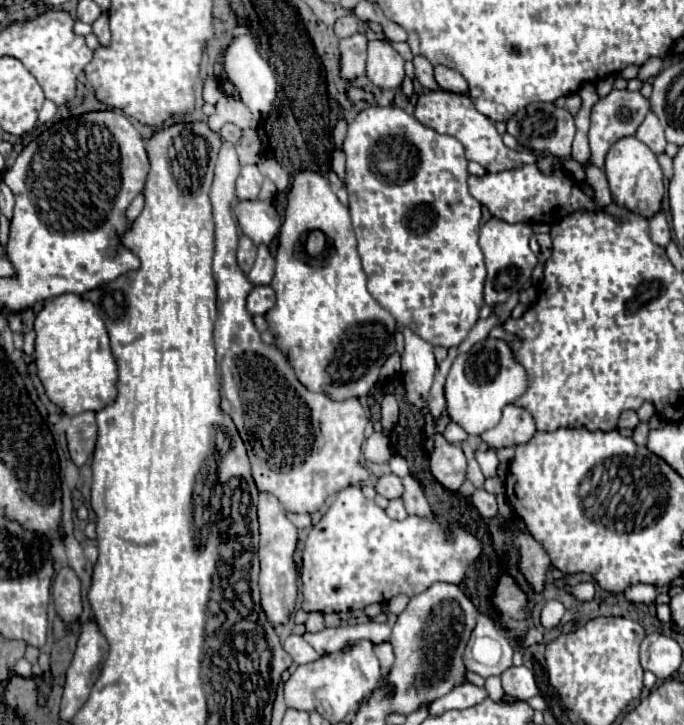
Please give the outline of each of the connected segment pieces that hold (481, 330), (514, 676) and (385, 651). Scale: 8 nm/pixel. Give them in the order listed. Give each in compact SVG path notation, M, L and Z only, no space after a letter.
M492 314L490 318L486 318L486 320L478 320L478 324L470 330L470 334L468 334L468 338L458 346L459 353L468 353L468 350L474 346L474 344L478 344L480 340L484 340L488 334L490 334L490 330L496 326L496 314Z
M510 666L500 678L502 678L502 688L508 696L528 700L538 694L534 674L526 666Z
M382 642L382 644L376 644L374 646L374 652L380 660L380 672L382 672L382 680L384 676L390 672L392 664L394 664L394 650L392 650L392 644L390 642Z

